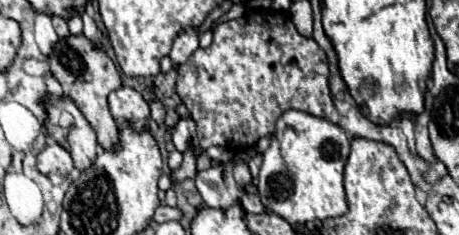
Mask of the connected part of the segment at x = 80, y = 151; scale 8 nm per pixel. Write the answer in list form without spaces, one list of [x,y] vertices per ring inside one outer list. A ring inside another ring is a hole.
[[[49,96],[47,100],[47,132],[53,136],[73,158],[77,170],[91,168],[97,156],[97,138],[85,116],[69,100]]]

